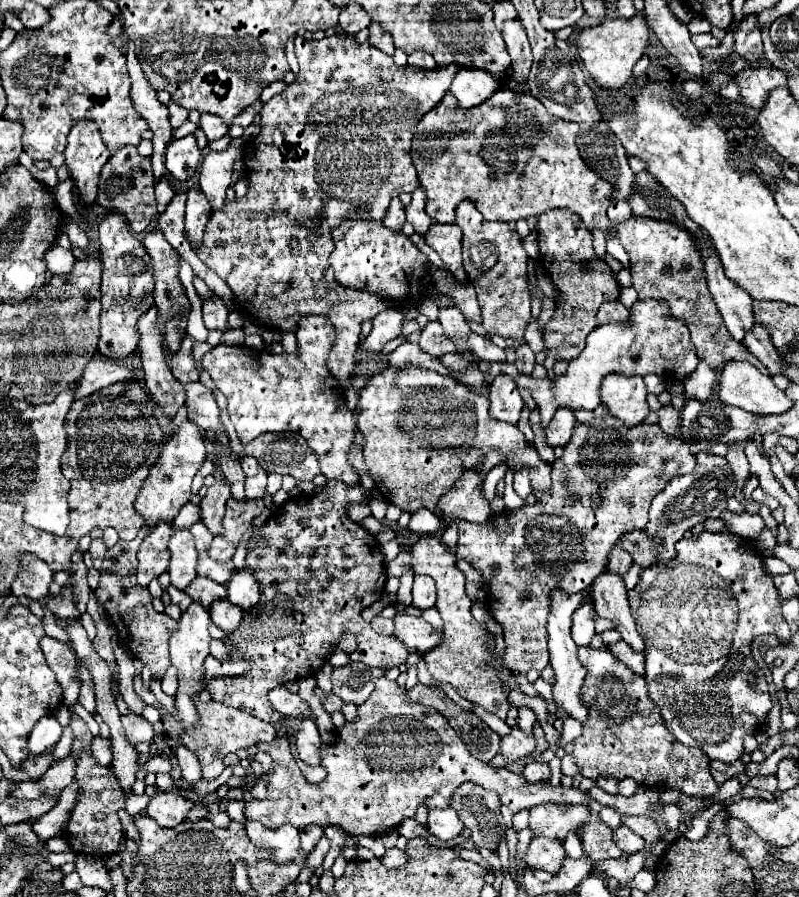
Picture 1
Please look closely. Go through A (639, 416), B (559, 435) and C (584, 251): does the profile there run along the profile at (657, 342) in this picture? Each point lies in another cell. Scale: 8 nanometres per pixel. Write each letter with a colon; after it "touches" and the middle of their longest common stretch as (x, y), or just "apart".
A: touches (615, 373)
B: touches (556, 411)
C: touches (585, 344)

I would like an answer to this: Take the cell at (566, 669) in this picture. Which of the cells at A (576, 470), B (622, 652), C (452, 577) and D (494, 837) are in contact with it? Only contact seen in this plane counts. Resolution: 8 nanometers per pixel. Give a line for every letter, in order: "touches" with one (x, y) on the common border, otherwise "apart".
A: touches (549, 614)
B: apart
C: apart
D: apart

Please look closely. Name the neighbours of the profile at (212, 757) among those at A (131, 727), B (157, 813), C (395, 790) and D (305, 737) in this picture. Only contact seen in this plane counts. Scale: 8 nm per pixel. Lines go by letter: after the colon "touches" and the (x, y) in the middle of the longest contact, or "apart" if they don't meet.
A: apart
B: apart
C: touches (267, 741)
D: apart

